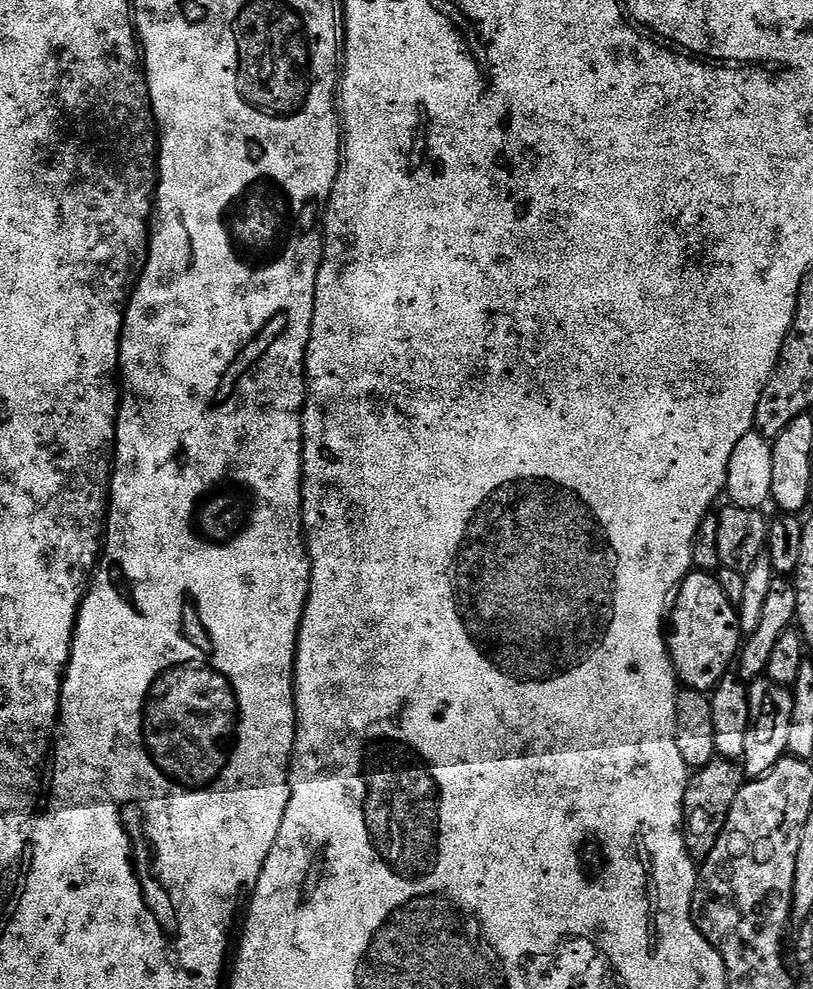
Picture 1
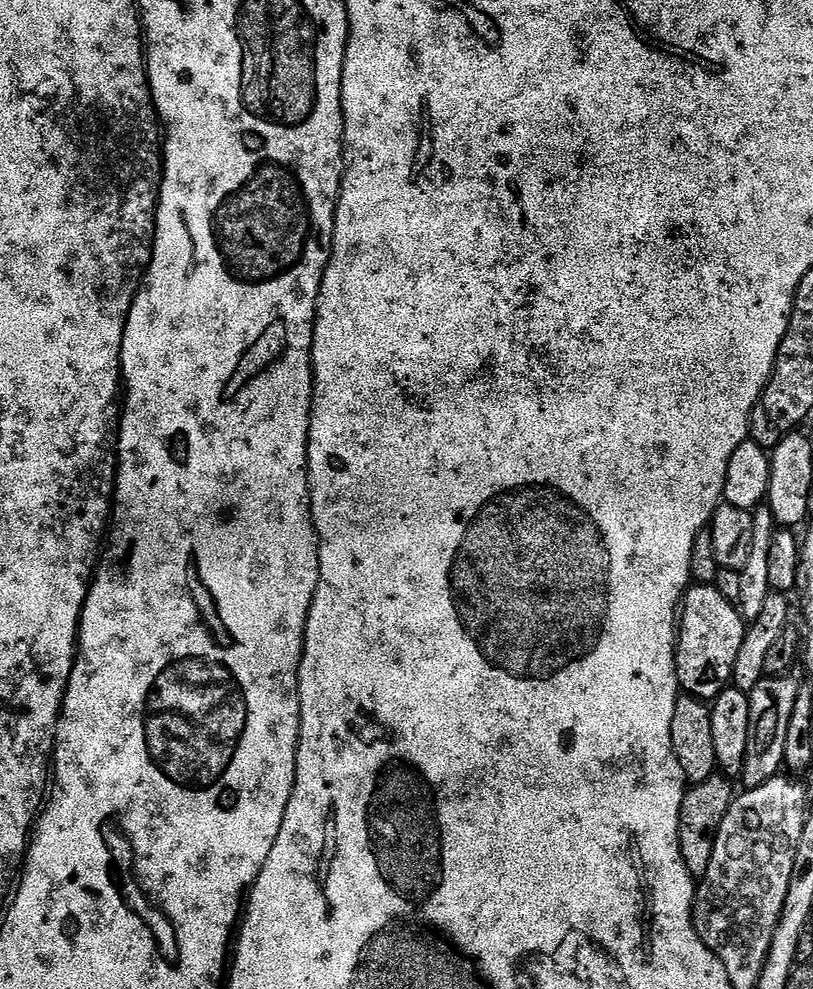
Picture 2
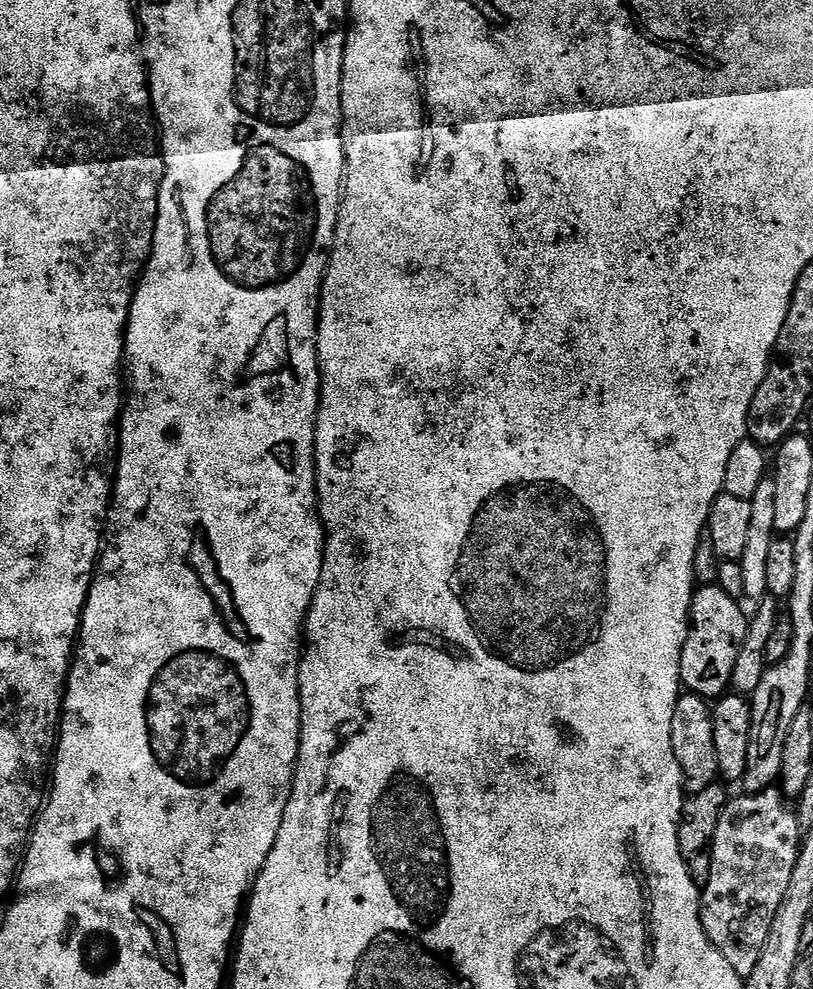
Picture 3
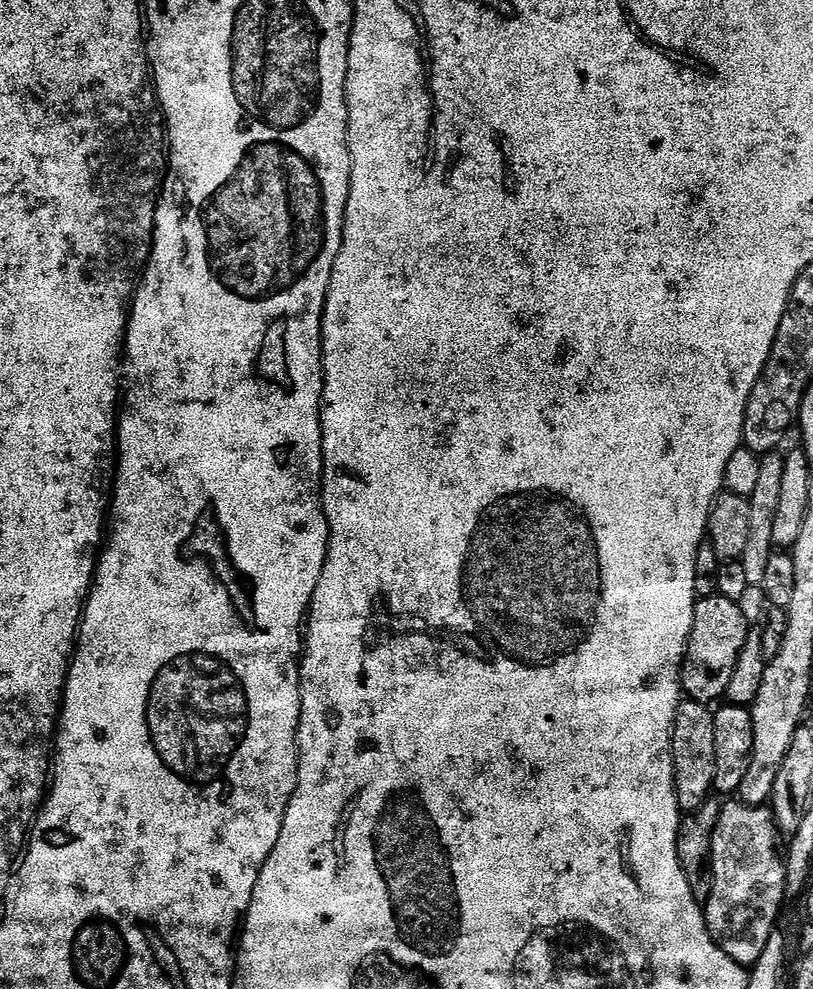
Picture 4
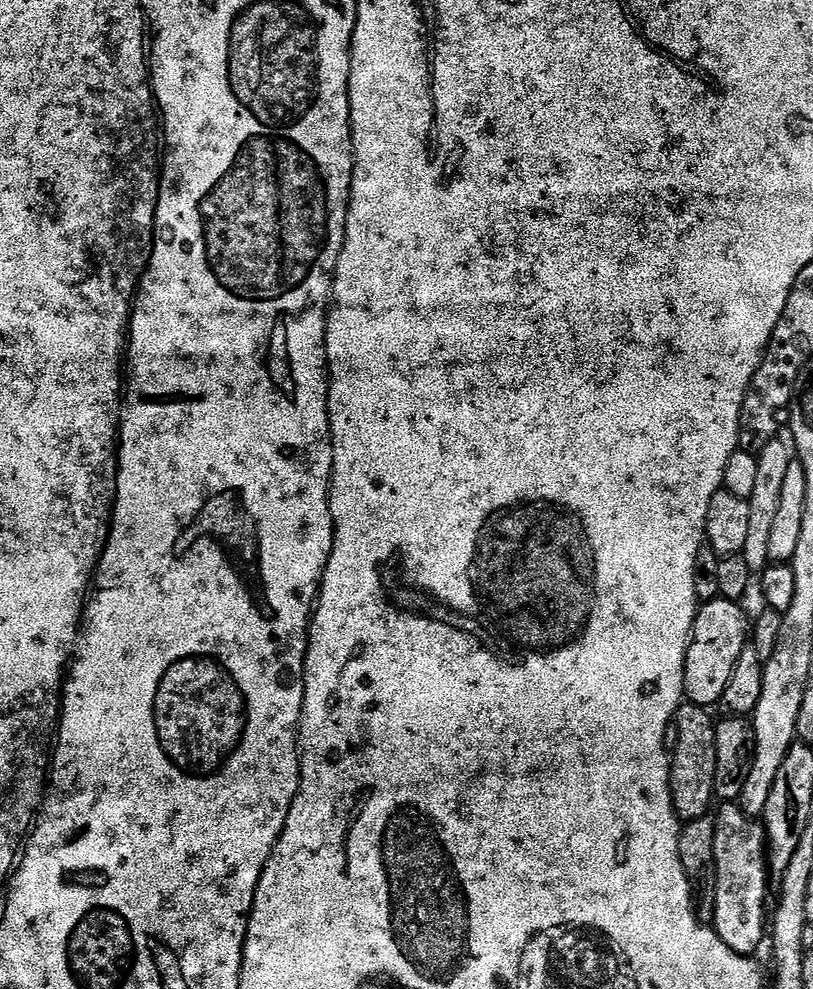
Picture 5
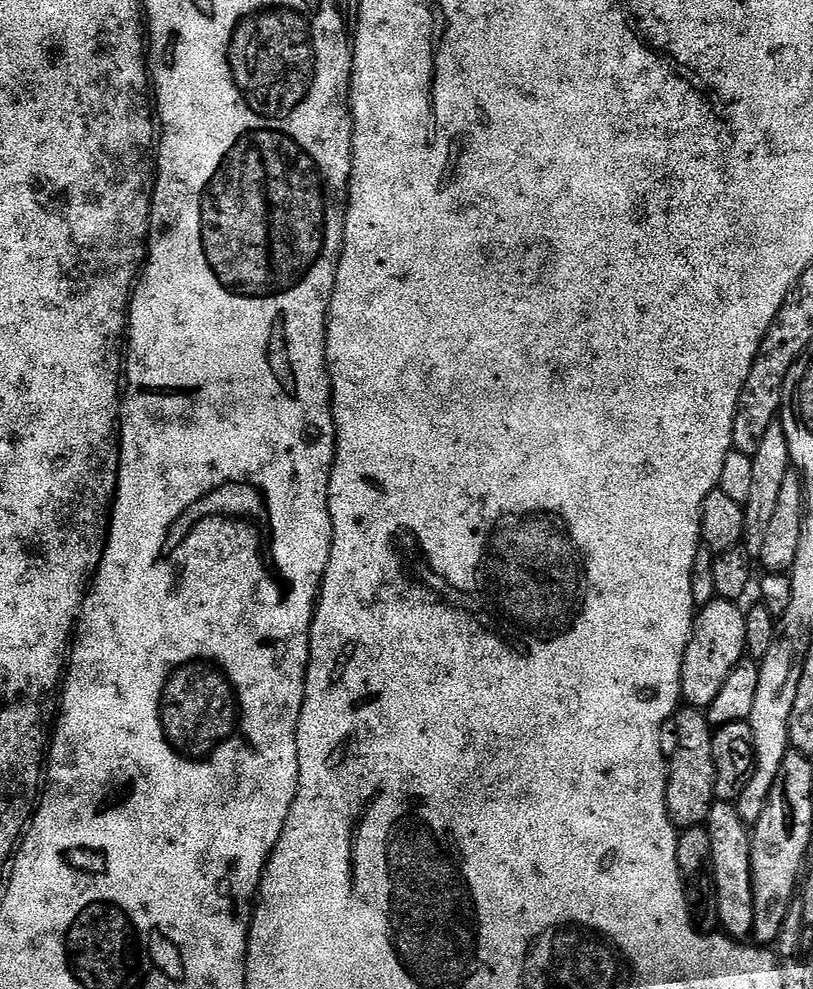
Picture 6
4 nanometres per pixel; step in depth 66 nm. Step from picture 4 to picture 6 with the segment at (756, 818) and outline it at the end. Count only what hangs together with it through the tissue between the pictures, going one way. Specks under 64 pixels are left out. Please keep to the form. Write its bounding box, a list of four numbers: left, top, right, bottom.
[706,802,754,938]

